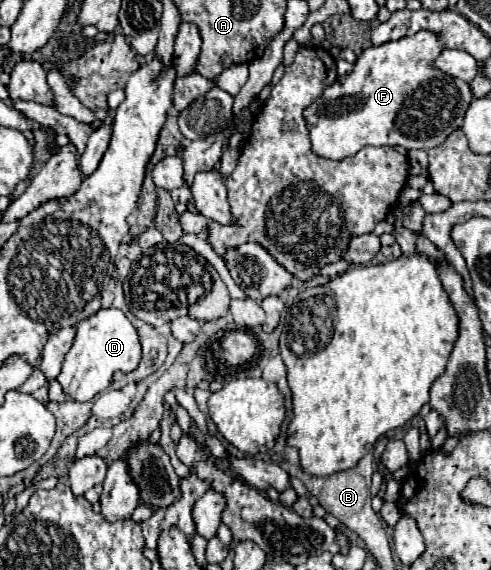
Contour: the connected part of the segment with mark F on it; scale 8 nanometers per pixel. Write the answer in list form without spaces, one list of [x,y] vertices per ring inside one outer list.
[[[419,30],[413,36],[387,42],[381,46],[369,46],[357,58],[353,72],[339,76],[335,84],[327,86],[321,96],[305,108],[311,150],[327,160],[343,160],[357,154],[365,146],[403,146],[407,150],[429,150],[441,144],[453,130],[461,128],[463,116],[471,104],[471,90],[465,80],[451,78],[431,68],[431,62],[441,52],[441,42],[433,32]]]

